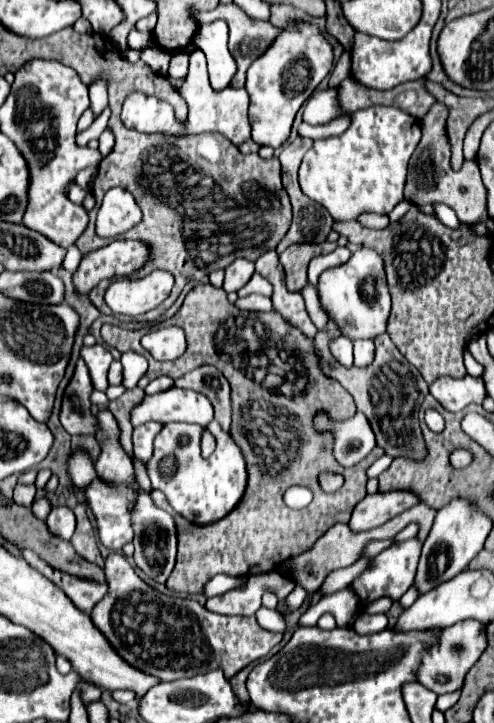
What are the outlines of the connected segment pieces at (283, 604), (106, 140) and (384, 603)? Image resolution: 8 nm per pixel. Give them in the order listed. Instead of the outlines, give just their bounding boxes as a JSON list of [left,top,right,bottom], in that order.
[[277,586,306,615],[98,130,114,156],[364,598,394,614]]

